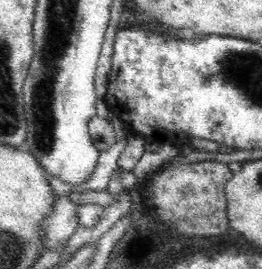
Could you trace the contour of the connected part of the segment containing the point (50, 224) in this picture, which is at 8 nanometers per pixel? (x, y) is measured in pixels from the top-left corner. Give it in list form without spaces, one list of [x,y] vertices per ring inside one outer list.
[[[61,192],[56,196],[51,214],[41,224],[43,239],[45,239],[43,252],[59,244],[64,245],[80,226],[77,206],[81,206],[81,204],[73,202],[69,194],[75,194],[75,192]]]

